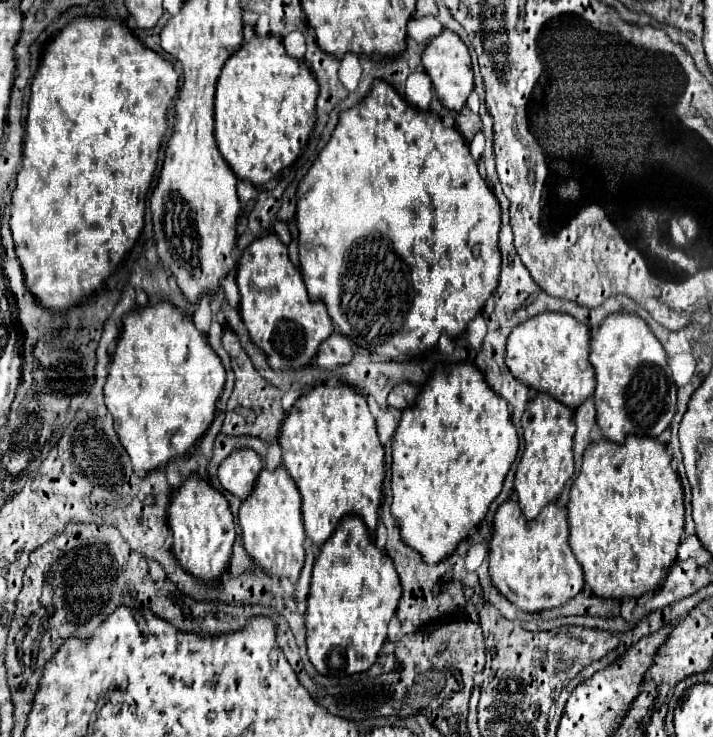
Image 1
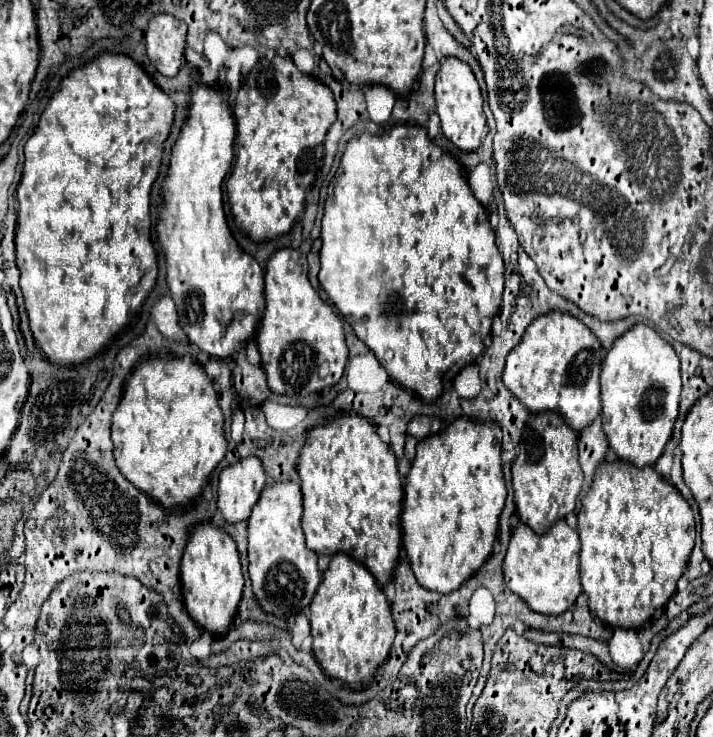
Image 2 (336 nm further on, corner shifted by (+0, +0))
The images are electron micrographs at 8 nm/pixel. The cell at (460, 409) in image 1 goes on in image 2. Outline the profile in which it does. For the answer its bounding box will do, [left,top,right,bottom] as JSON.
[402,418,506,594]

